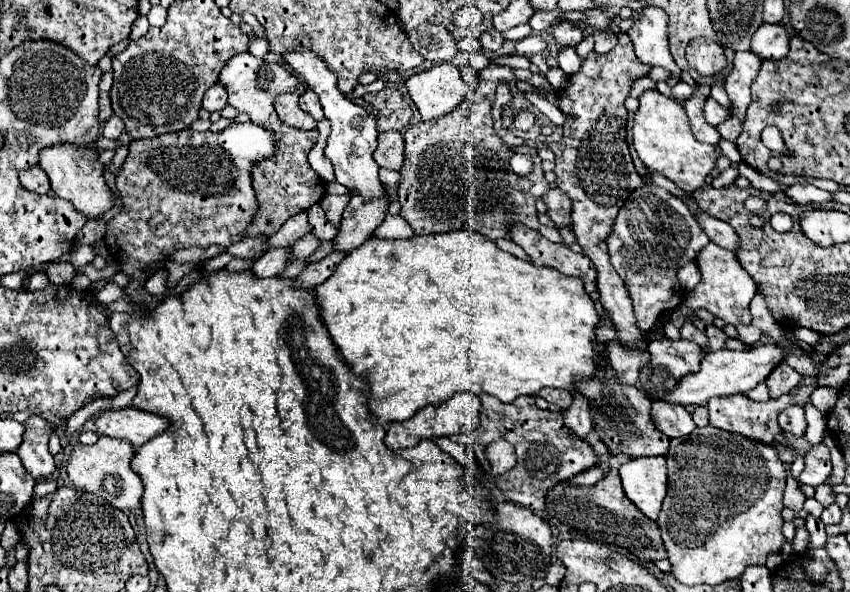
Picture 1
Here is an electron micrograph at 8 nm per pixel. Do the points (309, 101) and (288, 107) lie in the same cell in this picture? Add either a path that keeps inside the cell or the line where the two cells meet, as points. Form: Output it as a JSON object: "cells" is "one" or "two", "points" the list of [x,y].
{"cells":"two","points":[[299,94],[300,108],[302,108],[304,112],[310,114],[310,116],[312,116],[314,120],[317,120],[317,122]]}

